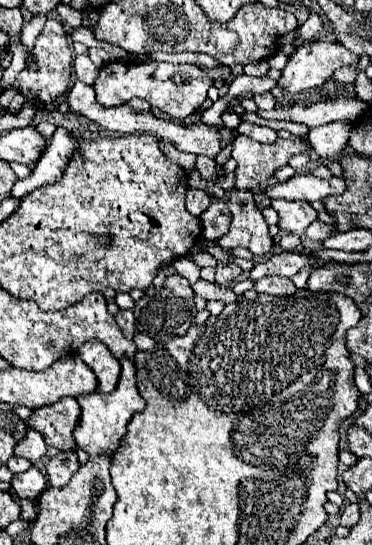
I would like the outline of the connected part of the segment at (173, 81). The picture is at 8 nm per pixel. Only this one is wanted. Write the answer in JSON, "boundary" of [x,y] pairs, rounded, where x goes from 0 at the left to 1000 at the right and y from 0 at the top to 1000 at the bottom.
{"boundary":[[[304,112],[266,130],[261,149],[250,152],[261,185],[282,196],[315,196],[325,189],[341,189],[347,182],[374,178],[374,182],[390,182],[401,193],[454,207],[465,218],[492,218],[519,204],[530,204],[556,182],[556,163],[567,156],[573,156],[573,145],[540,123],[508,119],[508,116],[465,119],[438,112],[406,112],[390,119]]]}

